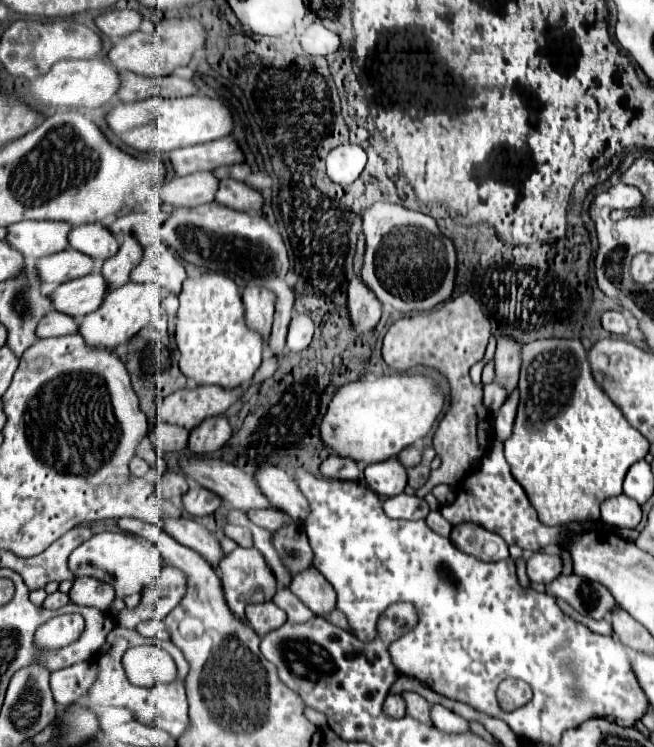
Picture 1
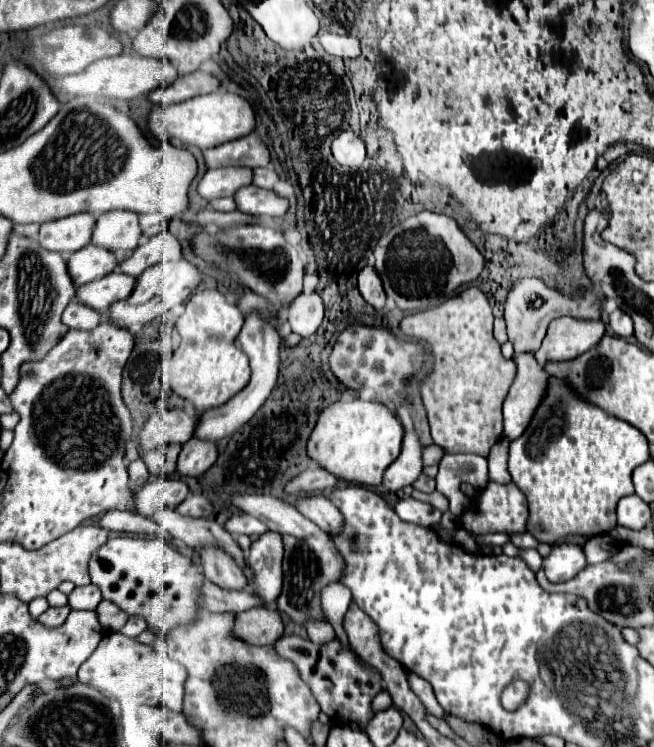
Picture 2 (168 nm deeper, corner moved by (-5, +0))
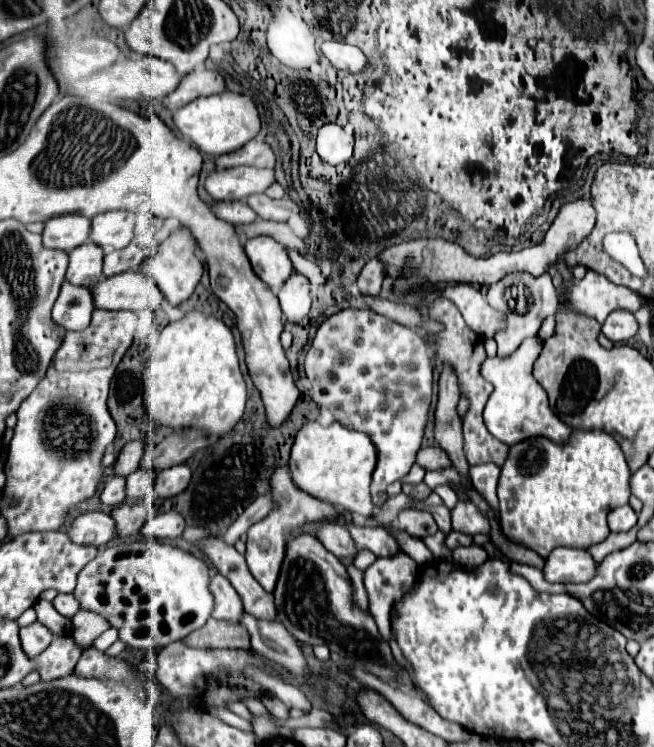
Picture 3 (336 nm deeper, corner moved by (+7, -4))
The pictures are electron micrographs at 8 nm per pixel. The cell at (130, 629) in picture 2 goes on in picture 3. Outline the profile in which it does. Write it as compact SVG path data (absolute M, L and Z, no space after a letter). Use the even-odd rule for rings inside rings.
M110 628L102 636L98 636L92 646L98 648L98 650L108 650L116 640L118 640L118 632L116 632L116 628Z

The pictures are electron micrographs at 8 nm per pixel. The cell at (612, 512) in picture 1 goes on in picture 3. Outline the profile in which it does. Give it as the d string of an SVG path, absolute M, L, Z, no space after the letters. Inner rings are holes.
M630 504L626 506L618 506L608 514L608 526L612 532L628 532L632 526L636 526L638 514L630 508Z

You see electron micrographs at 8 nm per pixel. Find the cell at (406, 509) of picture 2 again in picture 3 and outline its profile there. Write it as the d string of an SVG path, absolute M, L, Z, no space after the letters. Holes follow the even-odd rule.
M414 508L402 510L398 514L398 528L412 536L420 536L420 538L426 538L438 530L438 526L428 510L414 510Z

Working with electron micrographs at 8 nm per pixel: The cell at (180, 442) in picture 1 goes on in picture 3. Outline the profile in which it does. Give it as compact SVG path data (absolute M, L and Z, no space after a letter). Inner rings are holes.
M138 468L136 472L128 474L126 476L126 494L128 494L128 498L142 498L142 496L152 494L154 480L156 480L156 470Z

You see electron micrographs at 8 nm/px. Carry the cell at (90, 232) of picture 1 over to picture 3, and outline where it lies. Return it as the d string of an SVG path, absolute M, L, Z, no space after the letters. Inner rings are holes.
M104 212L92 218L90 242L104 250L120 250L130 244L134 230L134 214L132 212Z

